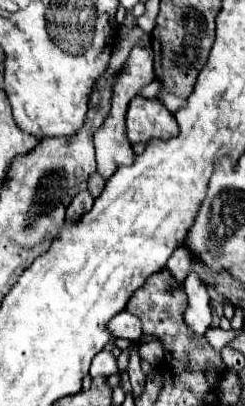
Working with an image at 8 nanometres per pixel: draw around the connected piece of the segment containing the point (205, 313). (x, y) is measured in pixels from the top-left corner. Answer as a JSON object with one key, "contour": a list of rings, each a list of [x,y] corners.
{"contour":[[[190,271],[190,275],[184,281],[184,291],[188,295],[188,307],[184,311],[184,323],[188,325],[188,329],[192,333],[204,335],[210,327],[210,321],[212,321],[206,285],[198,279],[198,275],[194,271]]]}

